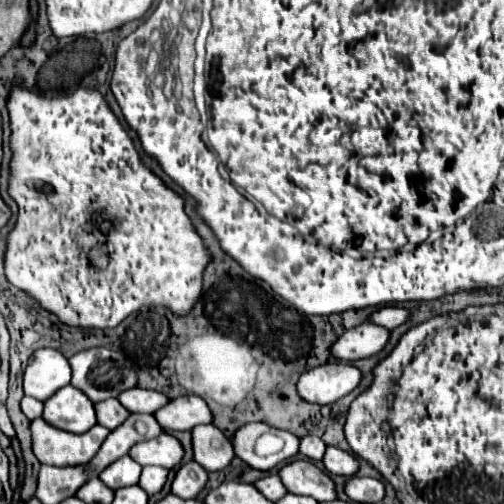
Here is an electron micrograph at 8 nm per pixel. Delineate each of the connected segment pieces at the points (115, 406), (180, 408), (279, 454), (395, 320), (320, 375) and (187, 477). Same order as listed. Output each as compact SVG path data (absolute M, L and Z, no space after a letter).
M108 399L108 401L100 401L94 405L96 409L96 419L98 425L106 427L106 429L116 429L118 425L122 425L128 419L128 411L118 403L118 399Z
M184 395L168 401L166 407L160 407L154 413L154 417L164 427L164 431L190 431L196 425L212 423L208 405L196 395Z
M246 423L232 437L236 457L260 471L270 471L278 463L294 457L298 445L300 439L296 435L266 423Z
M382 307L382 309L374 311L368 317L368 323L380 325L380 327L386 327L388 331L392 331L400 323L404 323L406 319L408 319L408 311L406 309L400 309L400 307Z
M326 363L302 373L296 391L308 403L330 405L354 391L360 377L360 371L348 363Z
M188 461L178 469L172 481L172 493L182 499L194 499L204 489L206 481L208 481L208 475L204 467L198 465L196 461Z

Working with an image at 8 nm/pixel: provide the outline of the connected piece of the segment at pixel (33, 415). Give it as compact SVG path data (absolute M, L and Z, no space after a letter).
M24 397L22 399L22 403L20 403L20 407L22 407L22 413L32 421L32 419L38 419L40 415L42 415L42 409L44 409L44 405L38 401L38 399L34 399L34 397Z

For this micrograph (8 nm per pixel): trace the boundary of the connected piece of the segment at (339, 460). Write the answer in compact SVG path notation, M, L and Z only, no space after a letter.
M328 447L322 463L330 473L344 475L344 477L352 477L358 469L358 459L354 455L350 455L348 451L342 451L338 447Z

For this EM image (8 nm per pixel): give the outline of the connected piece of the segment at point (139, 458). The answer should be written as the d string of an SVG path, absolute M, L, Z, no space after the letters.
M162 433L150 441L136 443L128 451L128 455L140 465L158 465L164 469L172 469L174 465L178 465L182 461L184 449L176 437Z

